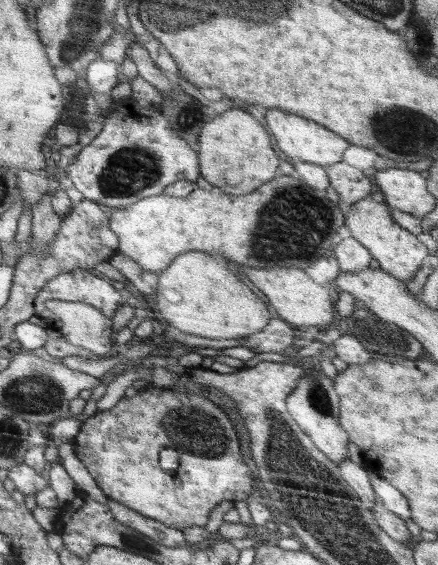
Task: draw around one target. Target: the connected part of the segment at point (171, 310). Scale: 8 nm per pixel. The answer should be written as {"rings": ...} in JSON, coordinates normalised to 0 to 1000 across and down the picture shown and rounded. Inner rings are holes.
{"rings":[[[425,444],[361,485],[358,549],[374,570],[420,589],[484,600],[543,600],[594,588],[619,568],[603,535],[486,450]]]}

